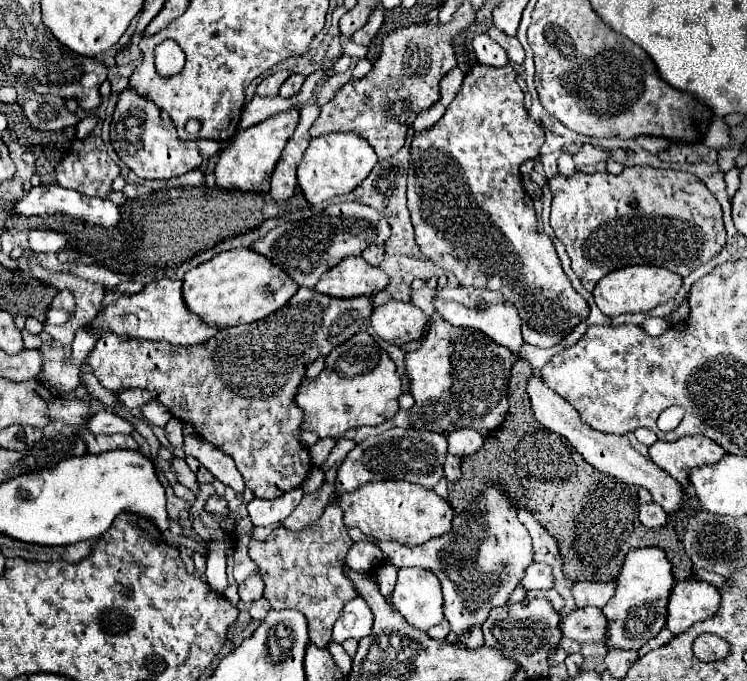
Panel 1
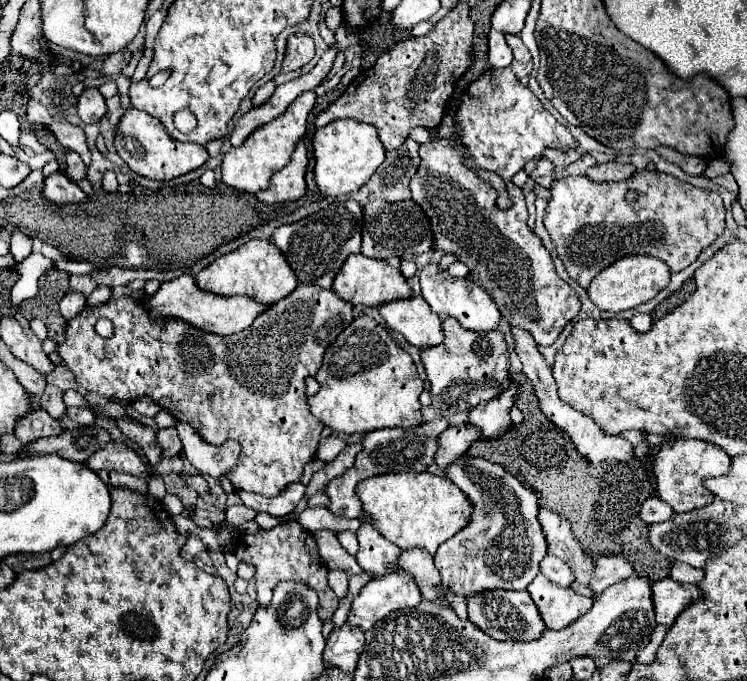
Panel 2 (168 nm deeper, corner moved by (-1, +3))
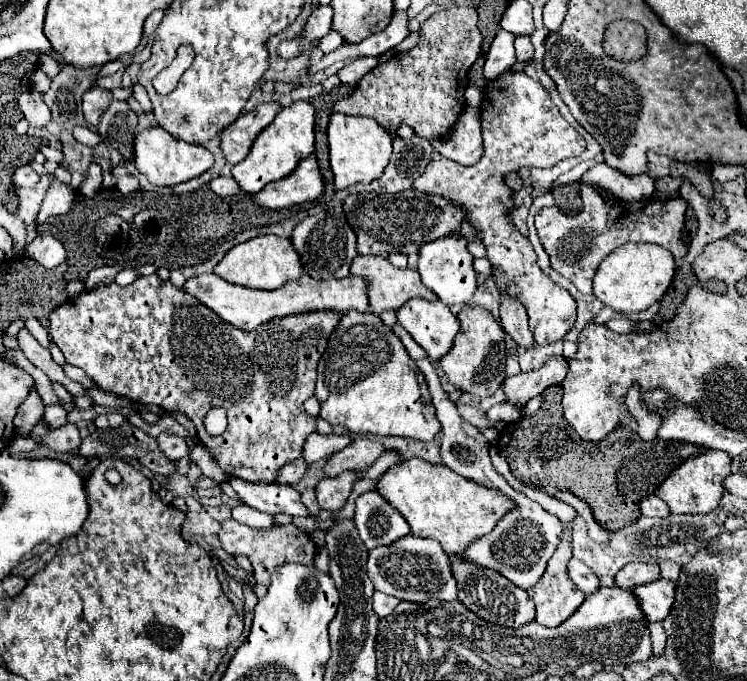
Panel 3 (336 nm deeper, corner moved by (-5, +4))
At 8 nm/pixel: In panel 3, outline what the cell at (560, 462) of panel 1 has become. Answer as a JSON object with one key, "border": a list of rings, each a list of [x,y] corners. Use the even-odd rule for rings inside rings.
{"border":[[[561,385],[545,389],[545,401],[537,413],[505,425],[499,433],[499,451],[517,479],[521,479],[521,471],[527,471],[527,485],[549,495],[555,491],[571,491],[587,501],[597,523],[607,531],[633,523],[633,519],[641,515],[641,497],[653,495],[673,469],[703,451],[703,447],[685,441],[643,441],[635,431],[623,425],[613,429],[605,441],[583,441],[563,417],[561,395]]]}

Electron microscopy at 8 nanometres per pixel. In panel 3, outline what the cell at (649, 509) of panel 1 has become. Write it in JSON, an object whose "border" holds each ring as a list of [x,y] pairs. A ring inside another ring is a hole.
{"border":[[[657,495],[645,497],[645,499],[639,503],[639,509],[641,509],[641,513],[647,515],[647,517],[665,517],[665,515],[669,515],[667,505],[665,505],[663,499],[659,499]]]}

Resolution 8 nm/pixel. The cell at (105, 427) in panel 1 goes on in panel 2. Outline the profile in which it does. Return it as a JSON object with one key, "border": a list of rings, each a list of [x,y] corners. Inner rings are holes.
{"border":[[[67,408],[67,414],[71,420],[83,424],[83,426],[93,426],[97,414],[91,408]]]}

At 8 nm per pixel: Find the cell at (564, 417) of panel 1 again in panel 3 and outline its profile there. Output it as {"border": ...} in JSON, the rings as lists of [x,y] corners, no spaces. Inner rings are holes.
{"border":[[[501,293],[501,325],[505,329],[505,333],[517,343],[517,345],[525,345],[525,347],[533,347],[533,335],[529,329],[529,321],[527,321],[527,311],[523,307],[523,303],[517,297],[511,297],[507,293]]]}

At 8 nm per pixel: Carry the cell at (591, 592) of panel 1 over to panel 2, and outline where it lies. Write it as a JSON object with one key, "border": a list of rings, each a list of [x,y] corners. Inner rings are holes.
{"border":[[[599,556],[589,580],[589,588],[593,592],[593,596],[603,594],[605,588],[635,576],[633,566],[623,558],[623,556]]]}

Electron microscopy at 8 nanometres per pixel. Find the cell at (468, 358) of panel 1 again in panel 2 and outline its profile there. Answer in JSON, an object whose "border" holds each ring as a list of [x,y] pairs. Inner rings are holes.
{"border":[[[457,320],[443,322],[445,340],[433,348],[421,348],[421,362],[431,382],[431,406],[439,416],[473,410],[477,404],[489,402],[509,388],[509,352],[503,334],[499,332],[473,332],[461,328]]]}

